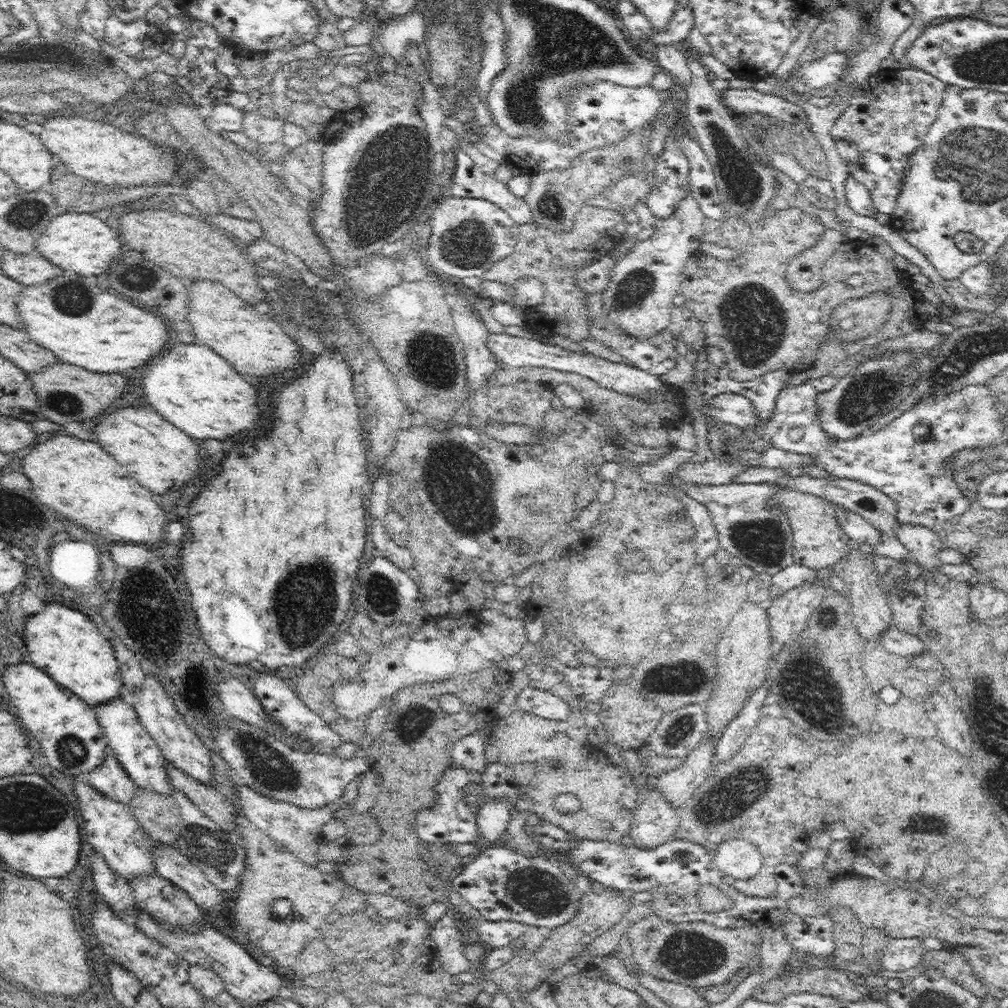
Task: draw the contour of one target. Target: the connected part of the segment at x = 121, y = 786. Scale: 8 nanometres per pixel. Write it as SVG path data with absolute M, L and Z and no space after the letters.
M108 750L102 764L89 772L89 783L106 797L112 797L122 804L132 802L137 787L111 750Z

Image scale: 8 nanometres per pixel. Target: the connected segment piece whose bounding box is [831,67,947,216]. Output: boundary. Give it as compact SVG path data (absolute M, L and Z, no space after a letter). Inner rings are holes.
M914 67L882 70L876 76L871 76L864 86L853 91L849 103L840 117L835 120L831 135L836 140L838 154L846 162L850 175L868 189L878 213L893 216L904 186L903 178L910 166L911 156L926 139L932 123L936 120L946 91L947 85L944 82ZM890 74L893 74L899 83L896 90L889 85Z

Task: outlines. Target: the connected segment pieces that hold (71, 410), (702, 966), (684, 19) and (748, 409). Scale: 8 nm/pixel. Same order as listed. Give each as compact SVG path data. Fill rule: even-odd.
M52 364L48 368L44 367L38 372L29 372L26 375L36 393L40 412L44 418L58 426L74 420L82 422L86 418L92 418L94 414L104 412L104 408L110 406L110 402L118 398L128 386L128 380L122 374L96 374L72 364Z
M652 914L630 924L626 935L630 938L634 961L642 971L650 973L656 978L677 982L699 991L708 988L708 986L726 982L728 978L741 969L745 968L752 972L761 961L761 941L757 941L756 936L752 934L752 930L748 934L746 928L726 930L726 928L716 928L712 924L706 924L706 922L674 924L674 922L664 922L664 920L660 920L658 915Z
M689 6L678 7L664 30L656 30L649 38L649 44L675 45L688 41L689 32L695 26L695 18Z
M720 394L708 401L701 412L716 422L733 424L743 430L751 429L755 421L752 401L740 394Z

